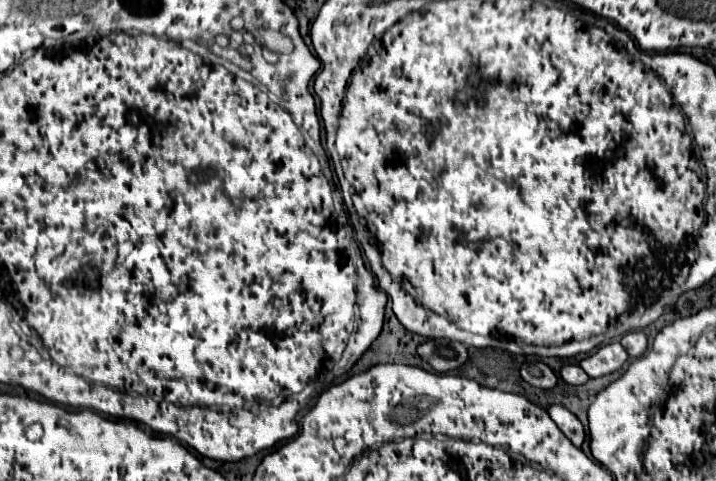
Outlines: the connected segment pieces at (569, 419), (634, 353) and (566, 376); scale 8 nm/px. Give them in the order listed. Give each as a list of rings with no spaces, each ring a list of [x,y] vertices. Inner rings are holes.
[[[559,404],[549,406],[547,408],[547,414],[557,424],[557,428],[573,442],[573,446],[581,446],[583,444],[583,440],[585,440],[585,428],[577,420],[575,414],[571,414],[567,408],[563,408]]]
[[[629,332],[621,338],[621,344],[631,358],[639,358],[647,350],[647,336],[643,332]]]
[[[565,364],[561,370],[559,370],[559,376],[563,378],[563,382],[567,384],[585,384],[589,380],[589,376],[575,364]]]

